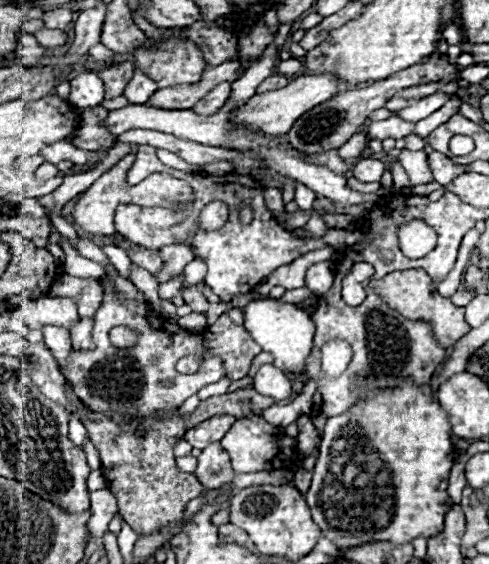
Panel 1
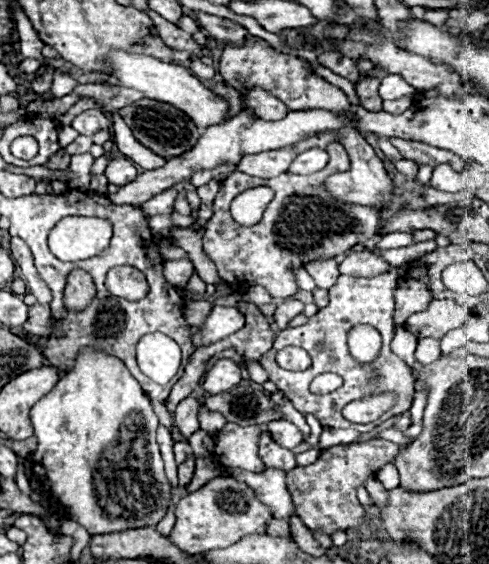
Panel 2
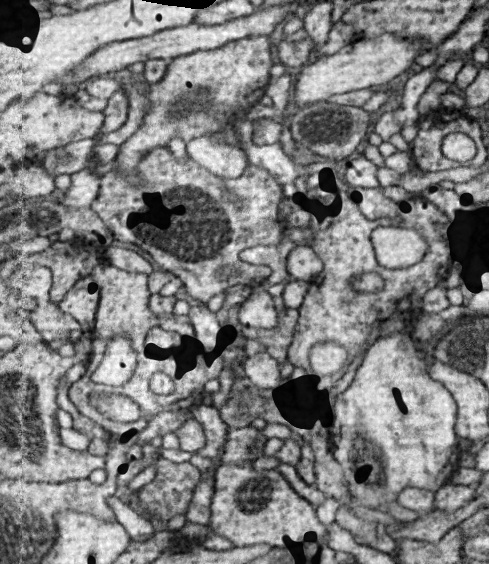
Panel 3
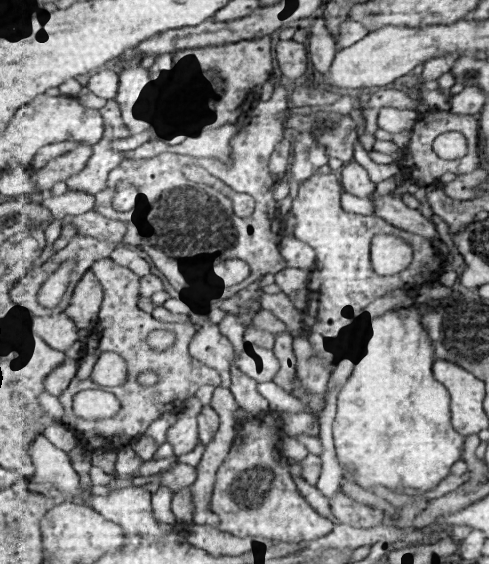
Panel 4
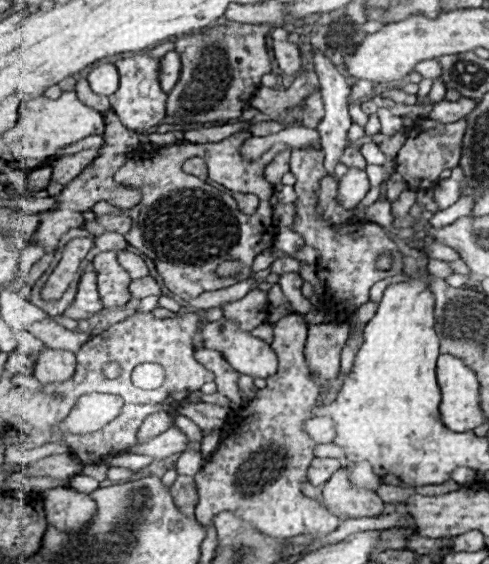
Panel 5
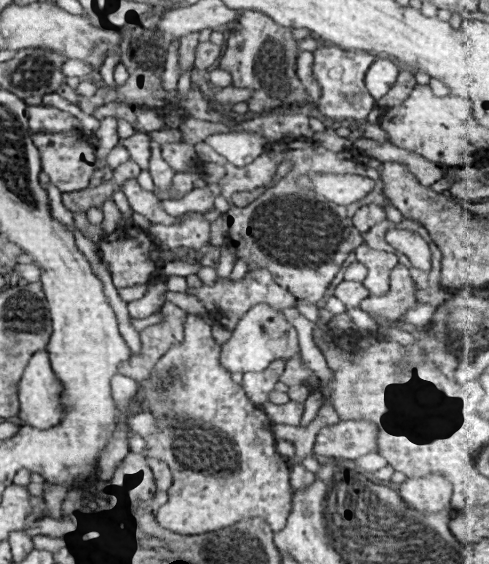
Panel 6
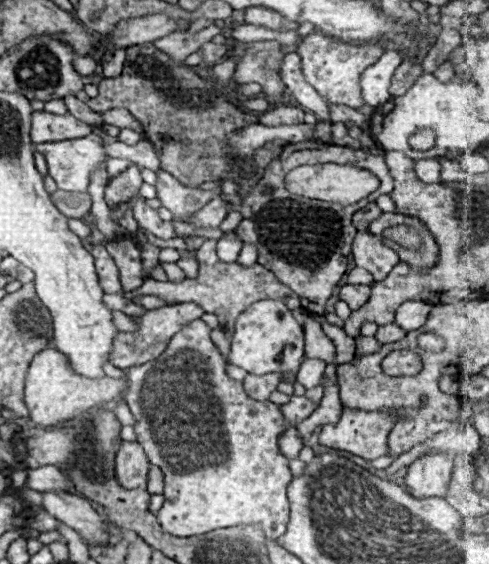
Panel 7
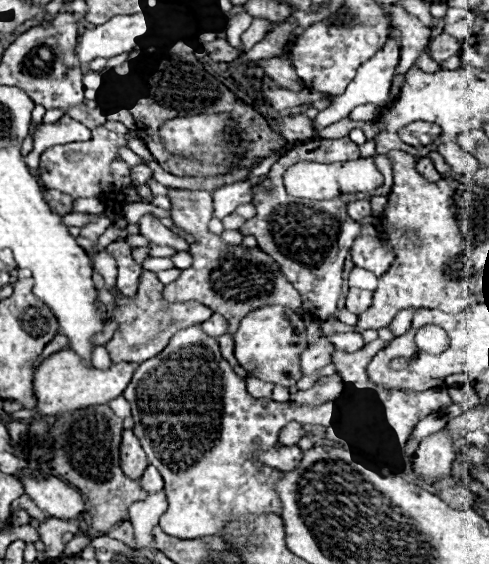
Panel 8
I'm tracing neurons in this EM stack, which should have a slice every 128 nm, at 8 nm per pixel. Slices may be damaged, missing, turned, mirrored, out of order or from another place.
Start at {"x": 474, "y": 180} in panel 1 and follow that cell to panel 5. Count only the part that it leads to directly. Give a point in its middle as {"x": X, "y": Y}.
{"x": 447, "y": 193}

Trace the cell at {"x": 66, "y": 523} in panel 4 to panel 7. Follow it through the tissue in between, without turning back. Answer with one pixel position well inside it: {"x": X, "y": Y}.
{"x": 429, "y": 476}

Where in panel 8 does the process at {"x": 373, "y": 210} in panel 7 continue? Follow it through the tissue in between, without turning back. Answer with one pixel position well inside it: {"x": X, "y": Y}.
{"x": 358, "y": 209}

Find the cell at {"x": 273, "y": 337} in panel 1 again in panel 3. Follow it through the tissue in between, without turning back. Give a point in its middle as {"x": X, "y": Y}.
{"x": 259, "y": 312}

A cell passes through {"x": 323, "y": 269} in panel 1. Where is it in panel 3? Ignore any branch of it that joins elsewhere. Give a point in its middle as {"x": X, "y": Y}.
{"x": 304, "y": 265}

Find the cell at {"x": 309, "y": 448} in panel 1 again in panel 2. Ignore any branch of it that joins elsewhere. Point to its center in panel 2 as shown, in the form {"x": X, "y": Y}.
{"x": 186, "y": 414}

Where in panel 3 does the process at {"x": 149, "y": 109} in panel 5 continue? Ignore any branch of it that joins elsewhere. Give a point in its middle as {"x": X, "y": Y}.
{"x": 137, "y": 92}

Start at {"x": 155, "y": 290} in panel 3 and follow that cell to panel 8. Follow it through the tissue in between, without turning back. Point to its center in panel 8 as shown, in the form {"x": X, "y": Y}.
{"x": 357, "y": 301}

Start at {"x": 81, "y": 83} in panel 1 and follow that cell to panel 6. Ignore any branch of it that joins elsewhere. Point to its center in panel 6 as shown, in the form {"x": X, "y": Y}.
{"x": 378, "y": 80}

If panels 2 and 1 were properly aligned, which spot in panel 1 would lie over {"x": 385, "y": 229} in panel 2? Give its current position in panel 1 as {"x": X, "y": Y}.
{"x": 103, "y": 229}

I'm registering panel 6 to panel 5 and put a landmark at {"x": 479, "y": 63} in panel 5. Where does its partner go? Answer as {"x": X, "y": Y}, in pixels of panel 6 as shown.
{"x": 9, "y": 63}

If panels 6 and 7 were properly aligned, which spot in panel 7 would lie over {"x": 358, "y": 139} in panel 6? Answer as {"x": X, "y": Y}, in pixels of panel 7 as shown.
{"x": 358, "y": 139}

